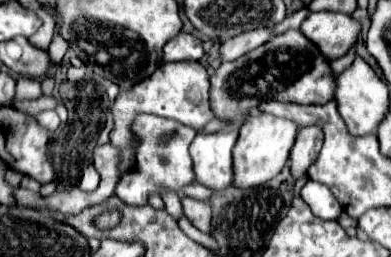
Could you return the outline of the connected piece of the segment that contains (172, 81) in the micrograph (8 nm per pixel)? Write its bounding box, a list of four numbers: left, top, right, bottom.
[111,62,211,148]

